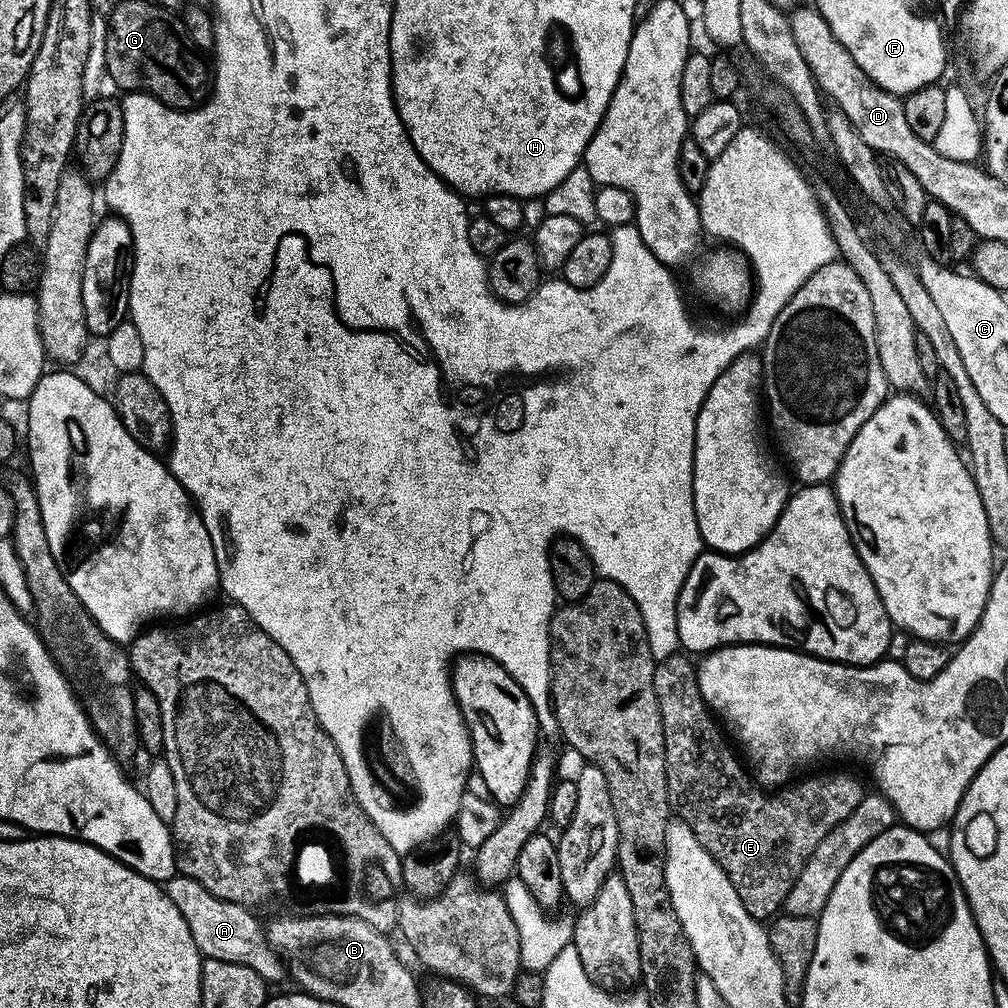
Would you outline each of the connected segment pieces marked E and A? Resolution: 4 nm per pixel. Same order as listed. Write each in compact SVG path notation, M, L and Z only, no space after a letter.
M677 654L659 661L654 670L654 694L658 694L658 710L662 714L662 730L666 738L668 798L671 807L674 809L675 815L676 812L680 815L677 817L679 817L683 824L690 826L694 838L698 838L698 842L702 842L702 846L718 862L718 866L722 866L722 870L730 878L734 890L738 890L738 898L742 898L742 906L746 906L746 910L754 919L764 922L769 918L775 917L777 913L783 909L784 900L790 894L794 882L802 874L802 866L806 866L810 854L814 854L818 842L822 842L822 838L826 838L826 834L830 834L830 830L834 830L834 826L838 826L838 822L842 822L846 818L850 818L850 814L854 814L854 810L862 802L864 795L866 795L866 788L860 785L858 777L851 776L848 772L828 772L825 776L812 776L809 780L802 781L801 784L793 783L791 786L780 786L772 791L765 790L750 775L749 769L742 763L741 757L739 755L736 757L735 754L732 753L733 745L730 743L729 737L727 735L724 737L723 734L720 733L721 725L718 723L717 717L702 698L702 690L698 690L698 682L696 681L697 665L695 663L691 664L687 659L691 660L687 655Z
M177 874L167 881L166 891L172 903L177 906L183 918L185 918L191 937L194 938L194 942L203 957L212 960L234 961L240 965L250 966L266 982L273 982L272 980L278 980L281 976L283 978L284 964L281 957L273 951L271 944L267 941L267 935L262 924L260 928L259 922L252 916L254 914L244 905L218 899L217 896L206 891L197 880L181 874Z

